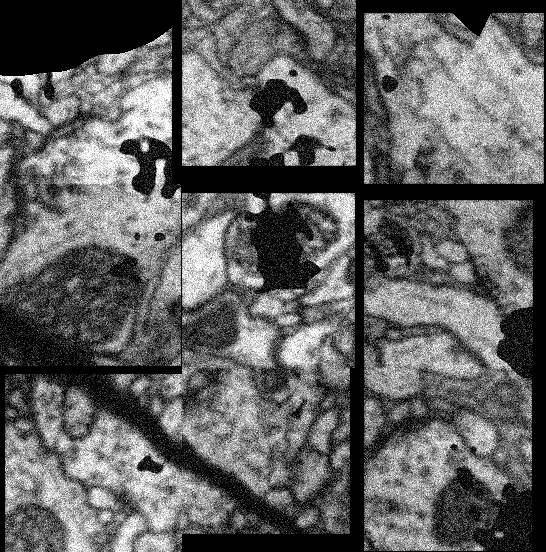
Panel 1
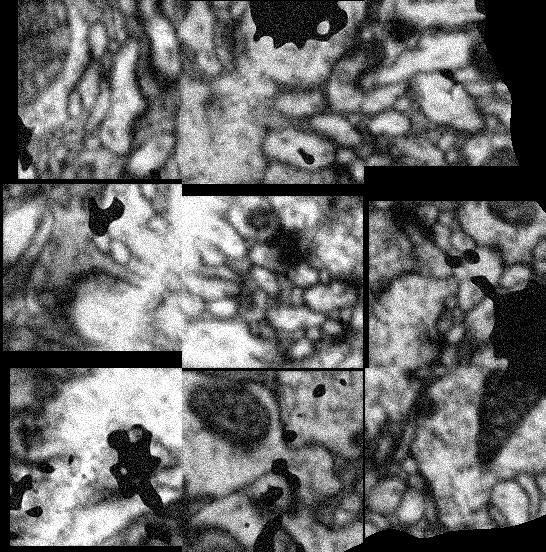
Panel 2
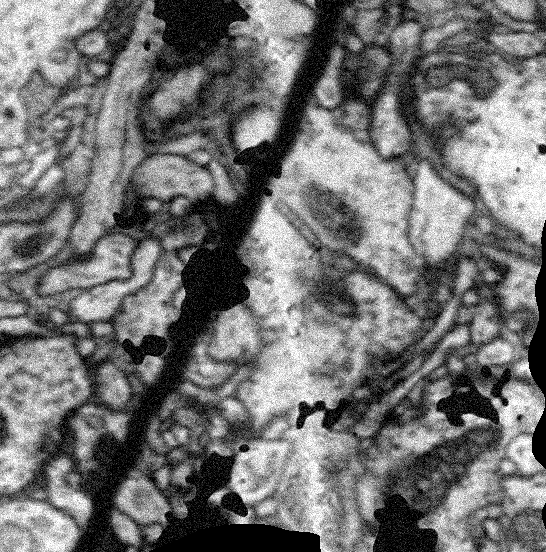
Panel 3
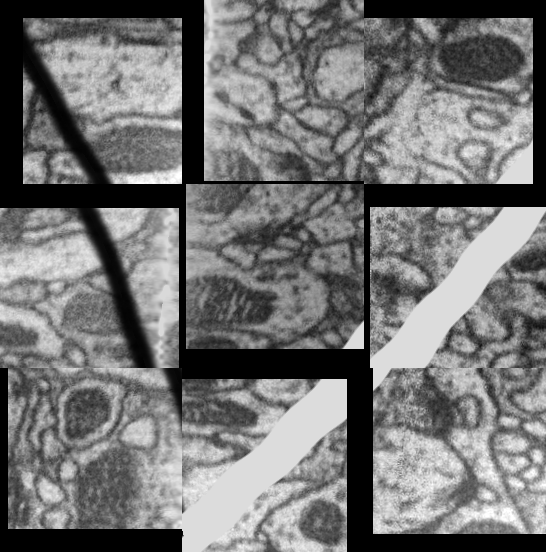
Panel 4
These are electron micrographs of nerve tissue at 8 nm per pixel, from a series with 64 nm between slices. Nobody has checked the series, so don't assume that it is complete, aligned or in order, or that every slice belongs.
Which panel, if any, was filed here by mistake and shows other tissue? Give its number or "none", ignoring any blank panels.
4

